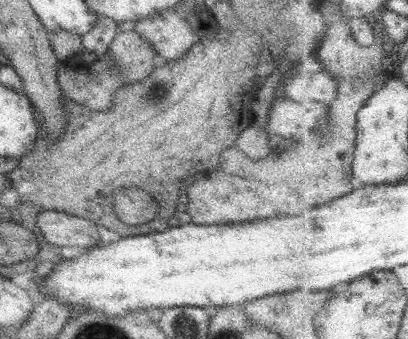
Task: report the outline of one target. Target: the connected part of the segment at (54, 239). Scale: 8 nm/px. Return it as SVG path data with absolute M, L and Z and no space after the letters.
M54 210L40 212L36 218L36 227L43 240L57 248L94 248L100 237L99 227L94 222L81 216Z

